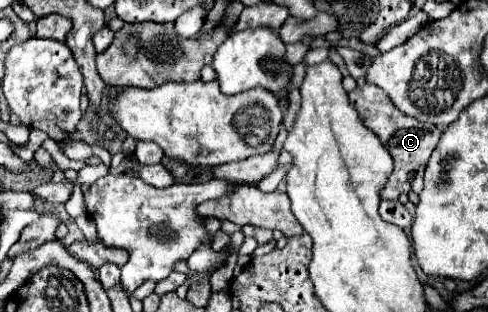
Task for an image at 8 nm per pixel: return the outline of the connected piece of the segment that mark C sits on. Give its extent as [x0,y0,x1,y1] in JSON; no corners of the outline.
[348,83,442,201]

